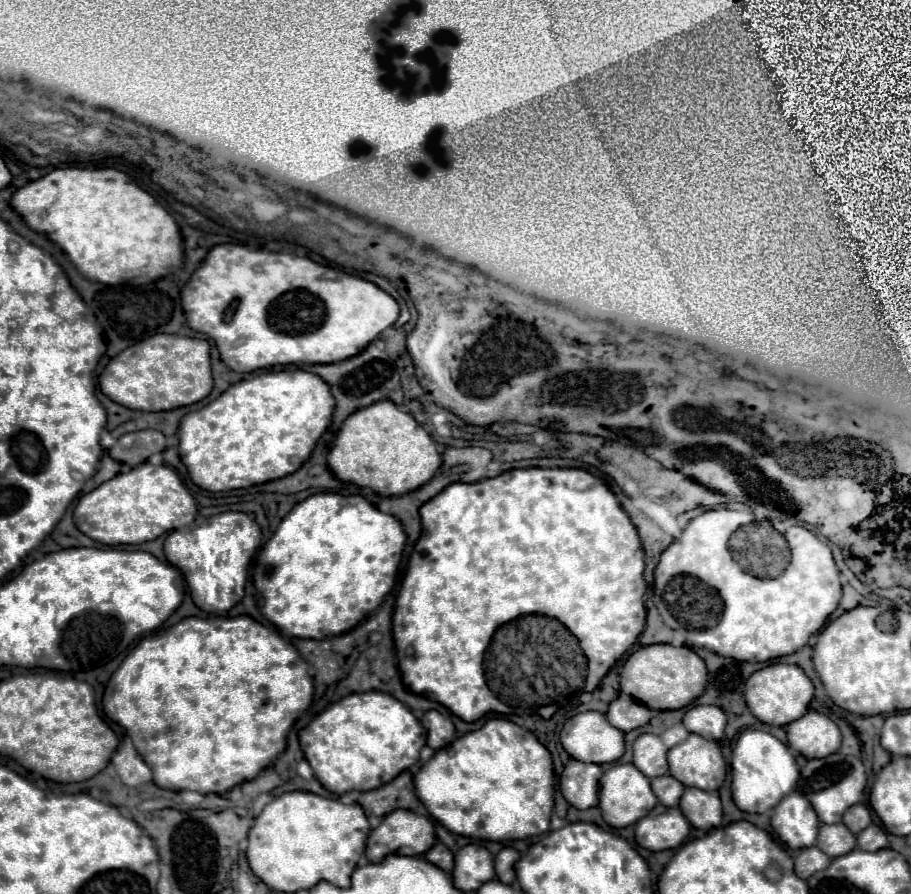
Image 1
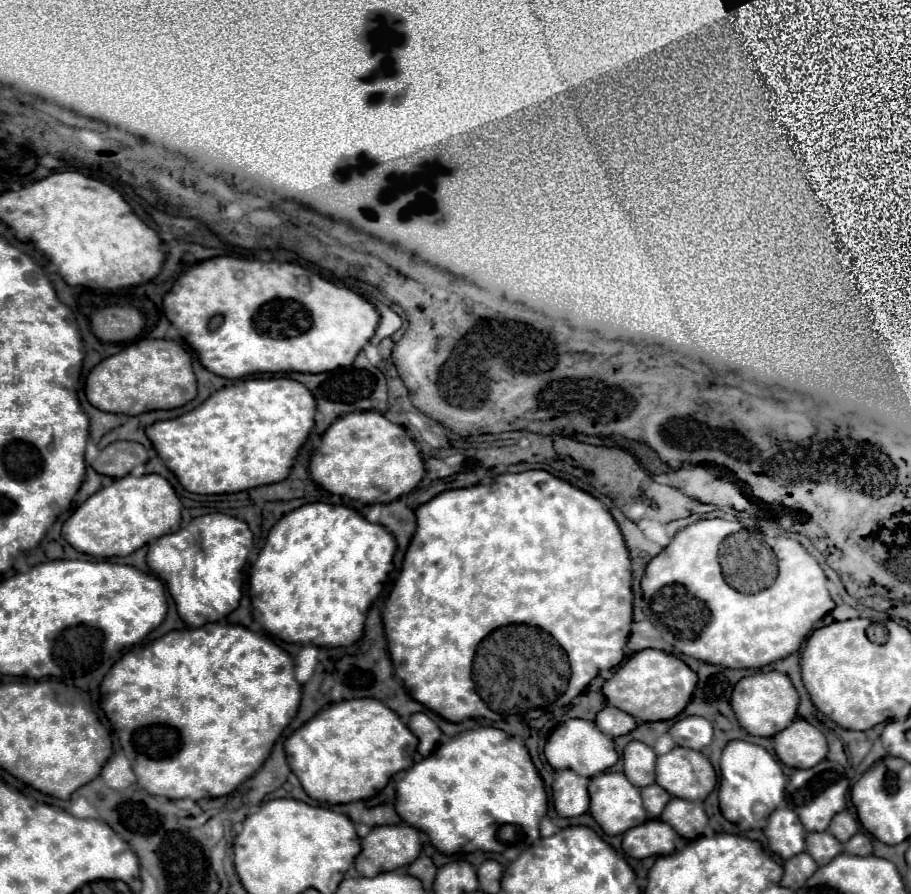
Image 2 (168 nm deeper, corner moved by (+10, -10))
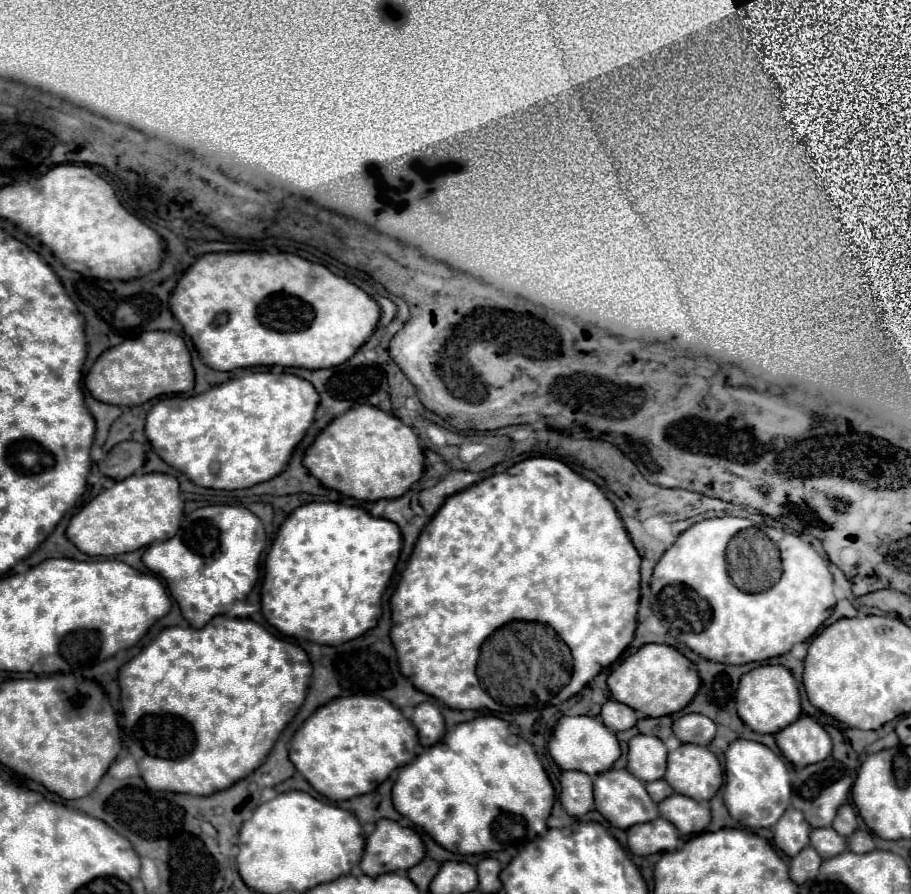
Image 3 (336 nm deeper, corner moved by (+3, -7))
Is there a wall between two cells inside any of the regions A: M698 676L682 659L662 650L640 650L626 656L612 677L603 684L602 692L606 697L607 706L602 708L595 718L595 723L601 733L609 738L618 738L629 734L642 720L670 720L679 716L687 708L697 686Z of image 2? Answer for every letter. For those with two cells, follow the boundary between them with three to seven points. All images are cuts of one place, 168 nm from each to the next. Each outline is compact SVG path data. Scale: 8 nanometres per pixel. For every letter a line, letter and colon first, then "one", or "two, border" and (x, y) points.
A: two, border (607, 705), (613, 705), (622, 709), (635, 718)

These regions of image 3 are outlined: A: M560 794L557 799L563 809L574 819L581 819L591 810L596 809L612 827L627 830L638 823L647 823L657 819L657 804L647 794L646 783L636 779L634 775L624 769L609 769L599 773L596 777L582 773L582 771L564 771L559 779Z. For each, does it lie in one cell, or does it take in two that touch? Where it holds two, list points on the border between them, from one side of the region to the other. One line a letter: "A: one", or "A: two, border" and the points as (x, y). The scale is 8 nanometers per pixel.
A: two, border (594, 777), (592, 793), (593, 806), (595, 808)

